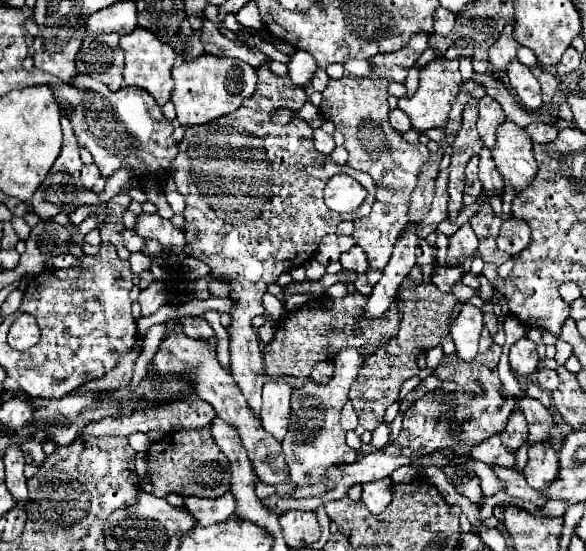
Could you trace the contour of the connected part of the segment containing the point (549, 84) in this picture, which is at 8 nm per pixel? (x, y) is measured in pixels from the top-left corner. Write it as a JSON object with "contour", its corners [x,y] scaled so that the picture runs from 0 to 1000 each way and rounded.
{"contour":[[[911,120],[908,131],[915,134],[915,142],[918,142],[922,152],[925,152],[925,178],[928,178],[928,185],[939,185],[942,174],[945,174],[945,167],[949,167],[949,160],[952,160],[952,145],[949,145],[949,138],[942,138],[939,131],[925,127],[922,120]]]}

